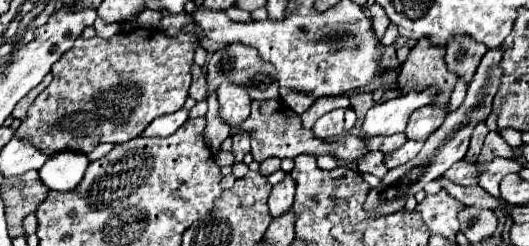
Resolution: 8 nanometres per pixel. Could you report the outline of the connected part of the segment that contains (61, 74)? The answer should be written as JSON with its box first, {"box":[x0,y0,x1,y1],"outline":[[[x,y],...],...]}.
{"box":[17,28,197,156],"outline":[[[155,28],[119,32],[107,40],[77,38],[73,48],[53,64],[53,82],[37,96],[17,134],[47,156],[63,150],[89,154],[101,142],[123,144],[137,138],[157,116],[183,108],[197,46],[197,34],[167,36]]]}

